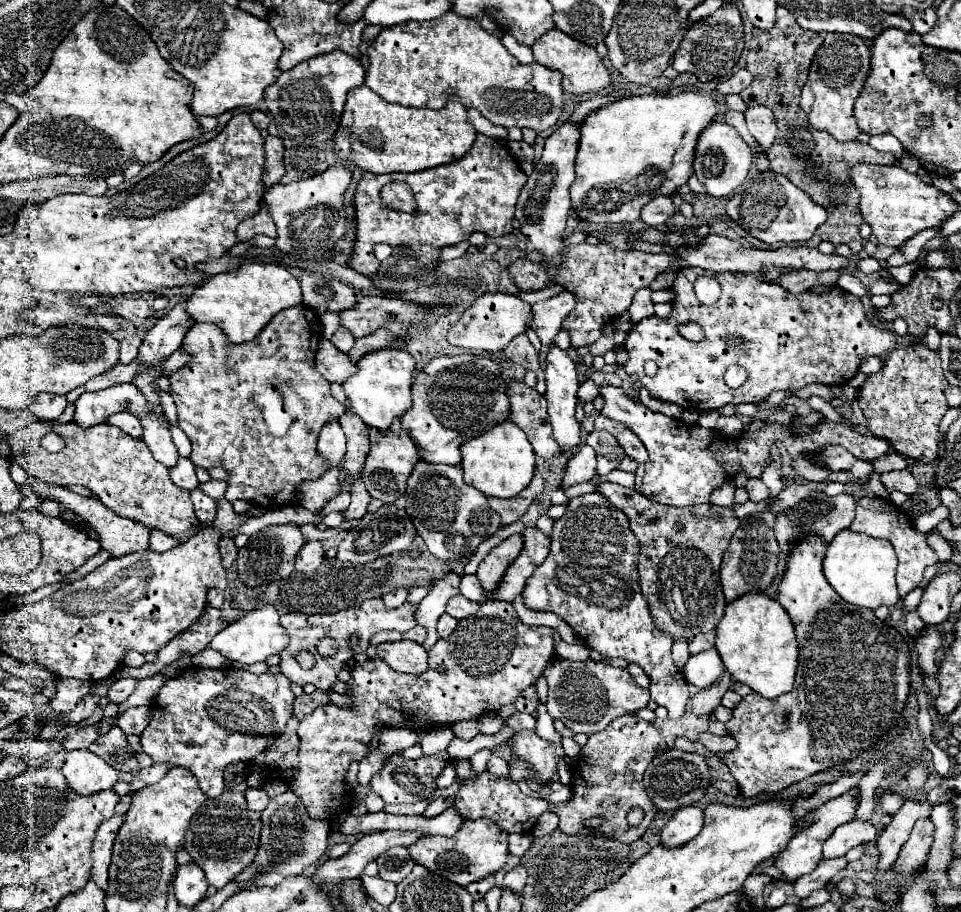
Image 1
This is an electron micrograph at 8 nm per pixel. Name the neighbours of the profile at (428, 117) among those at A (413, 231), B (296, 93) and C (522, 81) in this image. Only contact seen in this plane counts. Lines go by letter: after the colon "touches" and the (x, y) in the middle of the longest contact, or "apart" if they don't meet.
A: touches (425, 168)
B: touches (343, 108)
C: touches (416, 106)

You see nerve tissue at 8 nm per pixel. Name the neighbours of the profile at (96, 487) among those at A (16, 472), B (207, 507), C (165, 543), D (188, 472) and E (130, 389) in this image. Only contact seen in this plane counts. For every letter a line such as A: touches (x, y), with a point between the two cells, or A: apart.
A: touches (22, 467)
B: touches (194, 509)
C: touches (166, 534)
D: touches (175, 482)
E: touches (87, 426)

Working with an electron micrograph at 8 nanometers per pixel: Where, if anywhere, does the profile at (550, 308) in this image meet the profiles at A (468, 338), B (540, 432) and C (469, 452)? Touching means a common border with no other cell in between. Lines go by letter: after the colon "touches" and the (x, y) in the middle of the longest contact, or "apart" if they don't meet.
A: touches (532, 316)
B: apart
C: apart

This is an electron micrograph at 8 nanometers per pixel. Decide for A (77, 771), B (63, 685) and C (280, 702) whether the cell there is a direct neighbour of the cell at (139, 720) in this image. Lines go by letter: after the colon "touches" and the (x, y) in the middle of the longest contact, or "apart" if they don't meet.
A: apart
B: apart
C: touches (148, 721)

